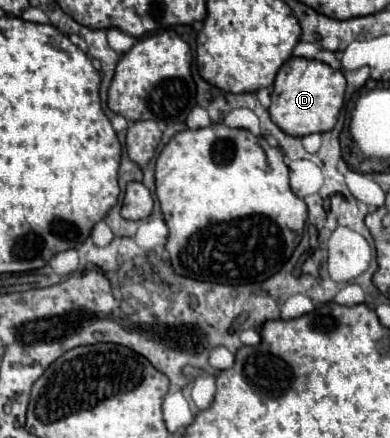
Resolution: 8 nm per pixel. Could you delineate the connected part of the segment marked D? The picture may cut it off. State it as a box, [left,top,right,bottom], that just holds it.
[268,57,346,137]

